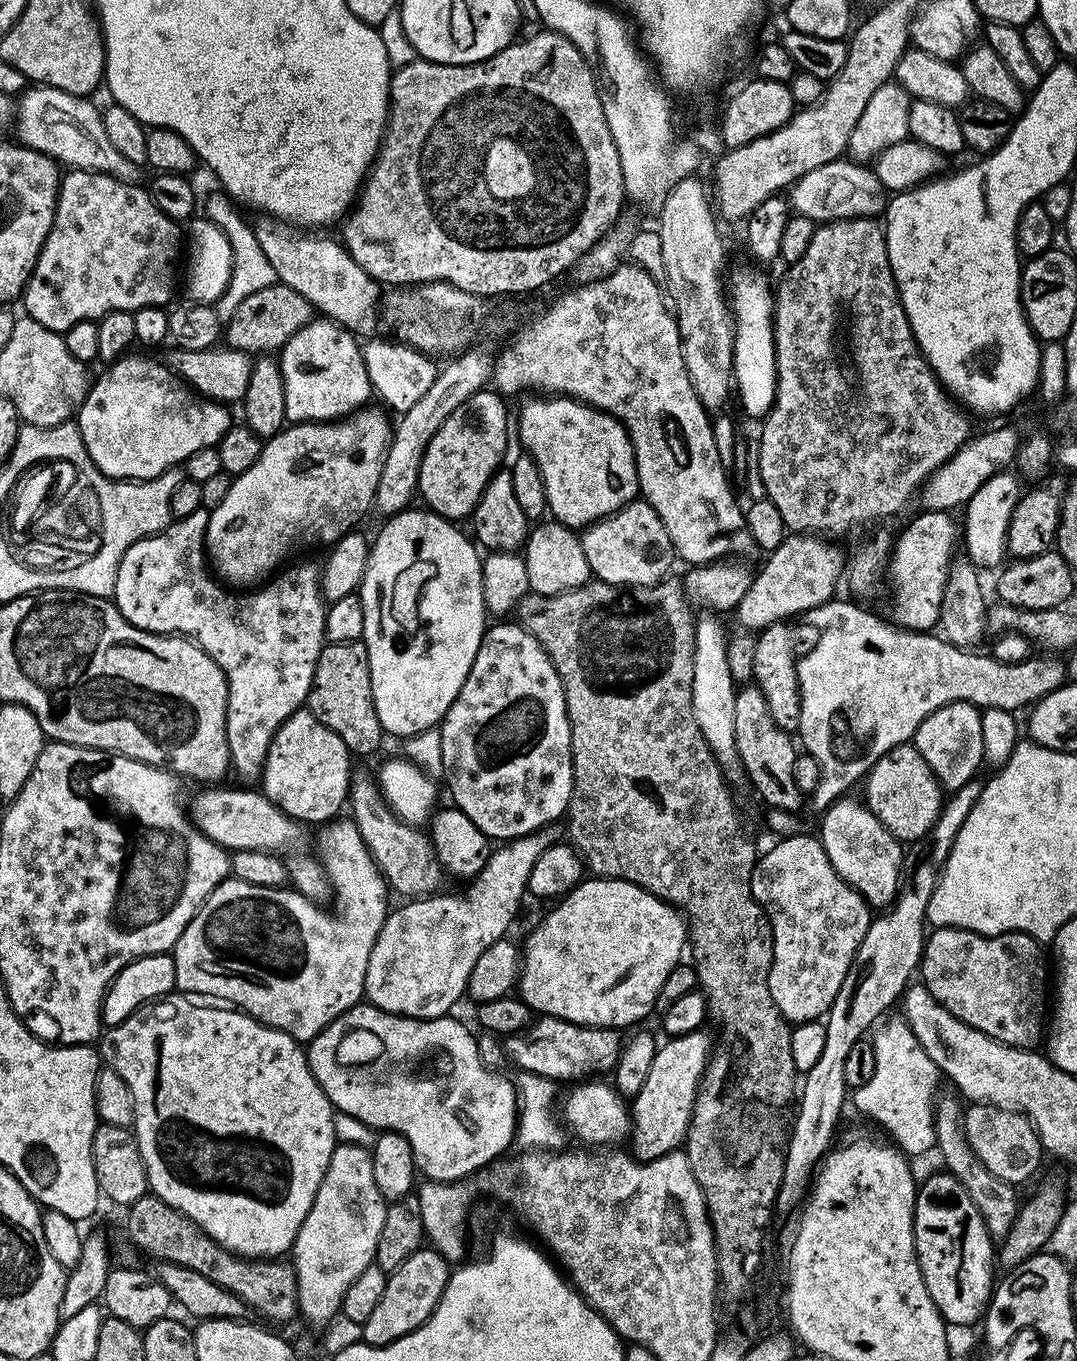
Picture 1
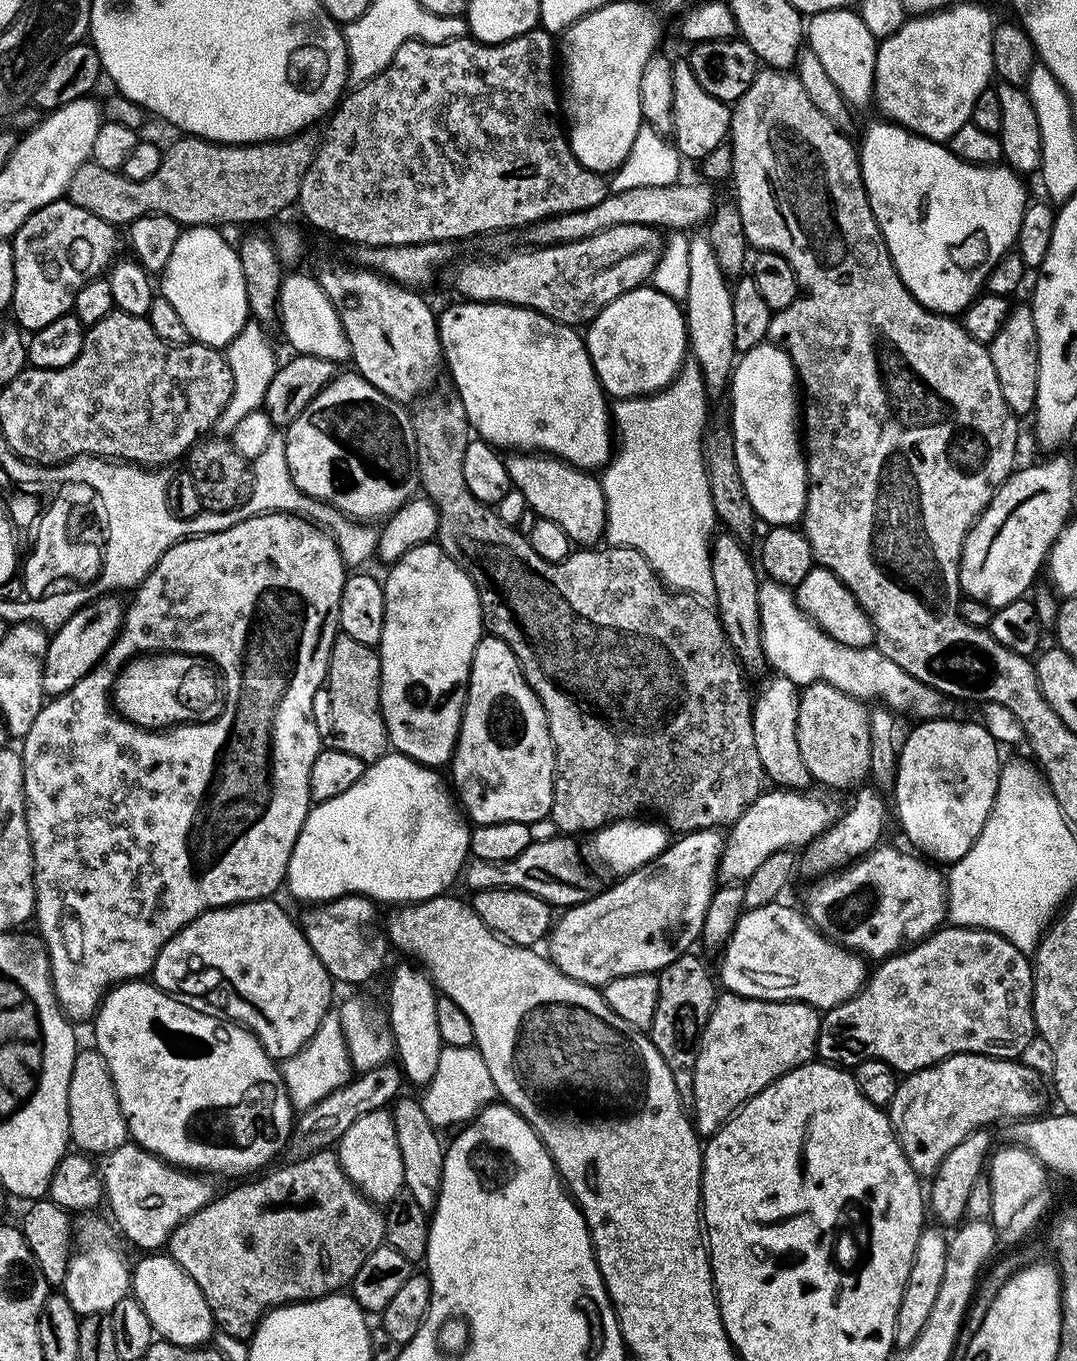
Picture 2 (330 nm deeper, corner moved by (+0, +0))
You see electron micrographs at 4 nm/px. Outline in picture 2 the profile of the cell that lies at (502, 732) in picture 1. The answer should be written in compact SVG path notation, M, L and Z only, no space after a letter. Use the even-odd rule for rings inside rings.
M491 634L481 635L474 650L468 679L468 697L464 700L464 713L456 748L452 751L451 768L450 784L454 795L473 825L502 822L529 825L535 820L545 819L552 811L552 778L556 775L556 752L552 748L544 707L526 682L514 650L510 650L510 646L502 642L502 638Z

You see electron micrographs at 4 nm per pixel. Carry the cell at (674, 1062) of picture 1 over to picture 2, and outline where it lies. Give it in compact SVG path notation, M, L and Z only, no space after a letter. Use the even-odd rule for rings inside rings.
M730 991L717 995L694 1066L690 1116L701 1137L711 1138L751 1096L816 1056L821 1009L800 1000L755 1000Z

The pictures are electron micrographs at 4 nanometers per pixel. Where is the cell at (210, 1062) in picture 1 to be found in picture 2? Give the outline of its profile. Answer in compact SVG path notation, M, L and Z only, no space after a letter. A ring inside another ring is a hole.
M138 979L129 980L111 988L108 995L104 997L104 1001L100 1003L100 1008L96 1011L94 1046L102 1054L102 1058L106 1058L106 1066L110 1070L110 1078L114 1082L114 1090L118 1094L118 1102L122 1106L122 1114L128 1123L129 1137L141 1148L145 1148L147 1152L152 1152L160 1159L165 1160L166 1163L176 1165L177 1168L195 1170L200 1174L217 1172L220 1176L240 1176L243 1172L257 1171L256 1173L259 1173L273 1163L271 1160L283 1148L285 1151L294 1127L294 1109L291 1100L288 1098L288 1091L284 1085L284 1079L277 1061L266 1055L256 1035L243 1028L241 1024L225 1022L219 1015L213 1014L211 1011L208 1011L209 1013L203 1012L202 1009L191 1008L188 1004L191 1003L162 991L161 988L157 988L151 982Z

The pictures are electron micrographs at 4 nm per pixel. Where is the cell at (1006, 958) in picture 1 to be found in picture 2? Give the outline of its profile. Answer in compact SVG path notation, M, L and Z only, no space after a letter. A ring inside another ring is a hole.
M941 926L932 935L925 936L923 940L913 943L907 950L897 952L895 956L887 957L873 968L876 969L873 972L871 969L860 993L851 996L849 1000L838 1006L827 1009L821 1015L816 1056L823 1063L833 1066L855 1066L863 1060L878 1058L896 1069L897 1073L907 1074L917 1072L919 1068L929 1068L931 1064L939 1064L948 1056L957 1056L963 1052L973 1052L979 1056L994 1056L998 1060L1014 1060L1020 1057L1030 1040L1038 1035L1032 1013L1032 961L1025 952L1018 950L1018 946L1006 942L1006 938L1002 938L998 934L987 932L981 928Z

